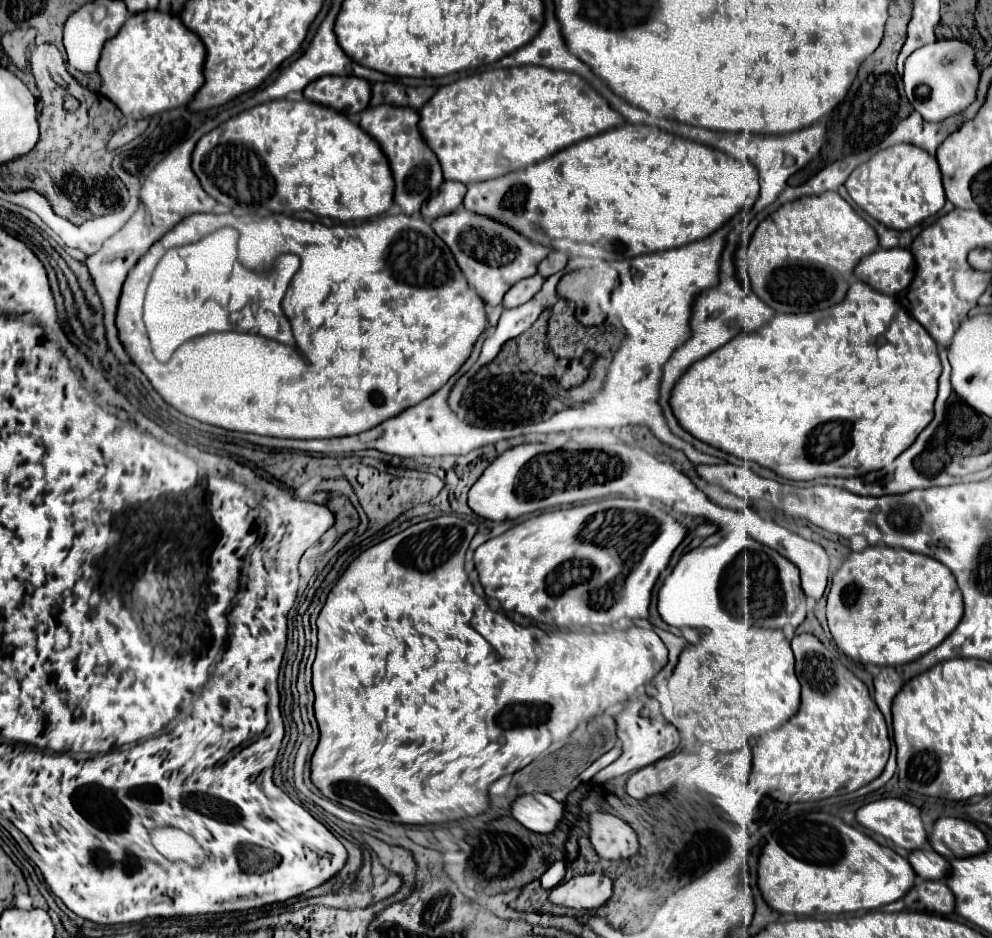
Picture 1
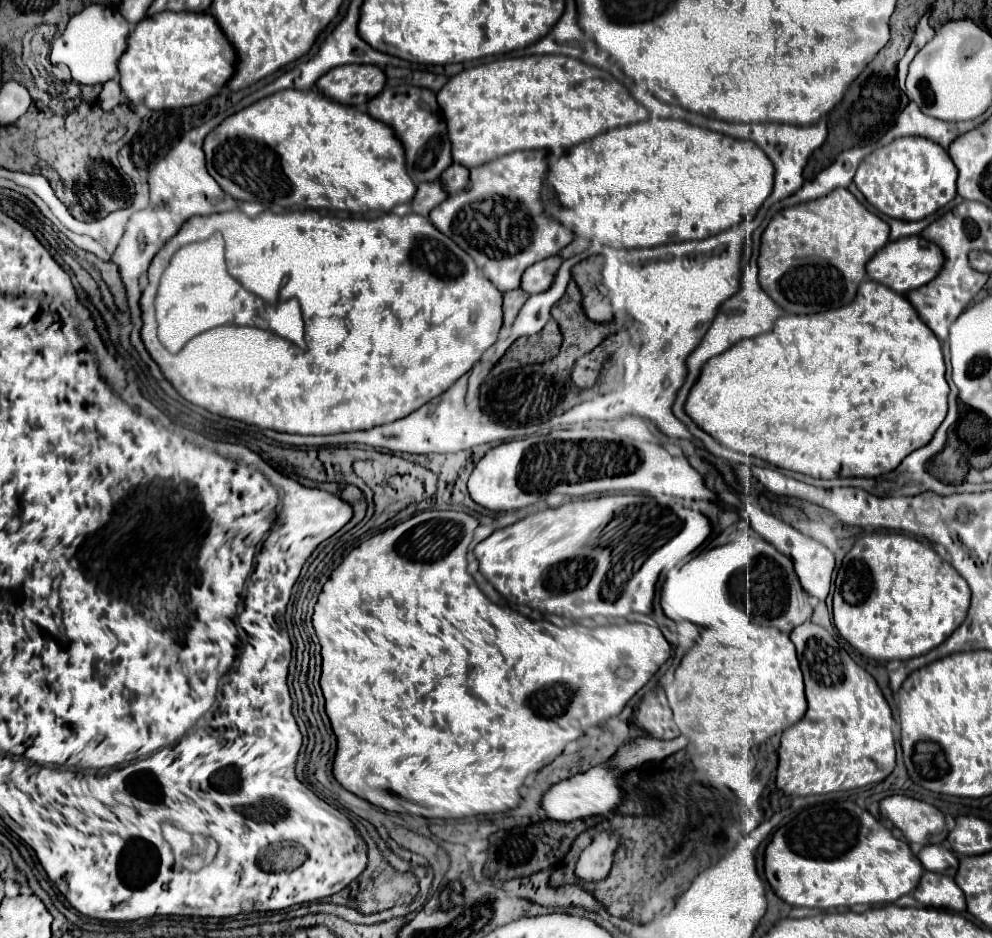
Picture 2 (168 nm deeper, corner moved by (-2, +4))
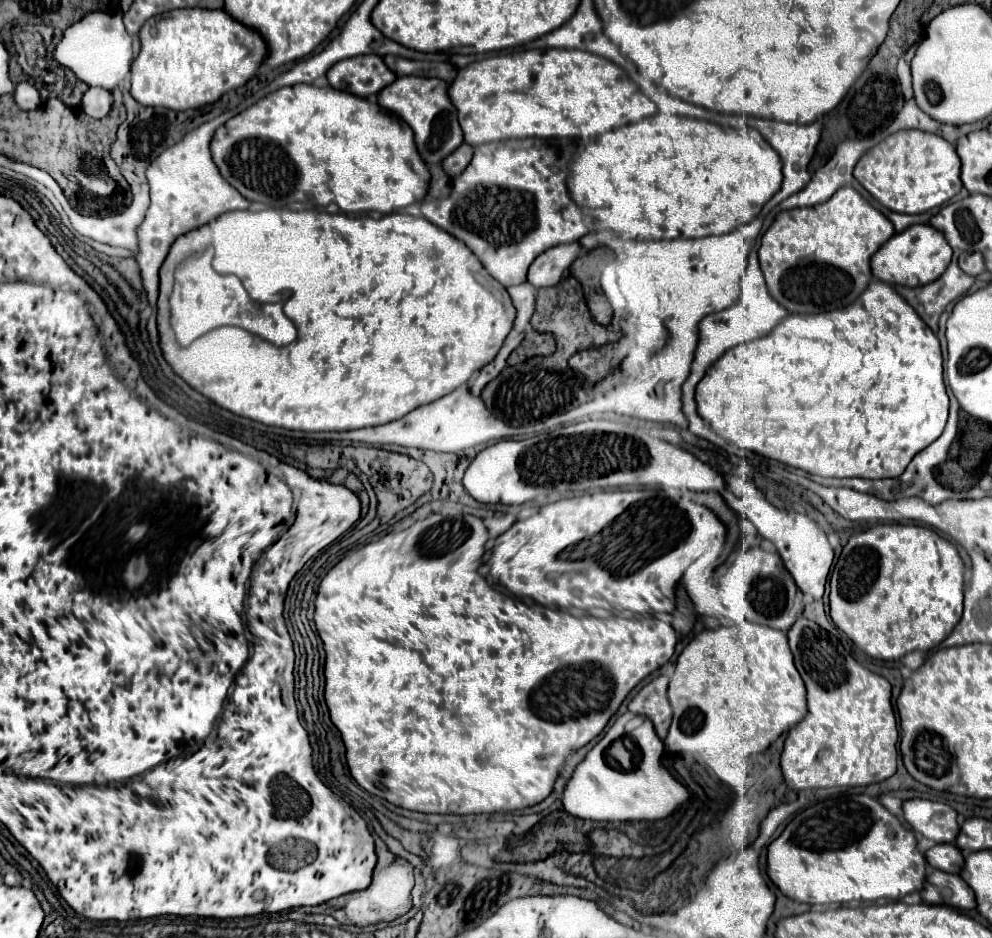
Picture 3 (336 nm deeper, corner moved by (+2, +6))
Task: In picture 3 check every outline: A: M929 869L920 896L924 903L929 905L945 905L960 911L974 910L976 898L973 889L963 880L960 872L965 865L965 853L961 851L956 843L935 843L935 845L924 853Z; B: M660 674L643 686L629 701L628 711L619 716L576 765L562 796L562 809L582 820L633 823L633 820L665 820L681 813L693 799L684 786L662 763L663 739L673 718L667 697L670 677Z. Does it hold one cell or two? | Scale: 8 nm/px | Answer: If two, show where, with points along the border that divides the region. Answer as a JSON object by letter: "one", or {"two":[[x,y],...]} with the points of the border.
{"A":{"two":[[929,868],[934,867],[942,871],[959,874]]},"B":{"two":[[628,711],[644,715],[662,739]]}}

